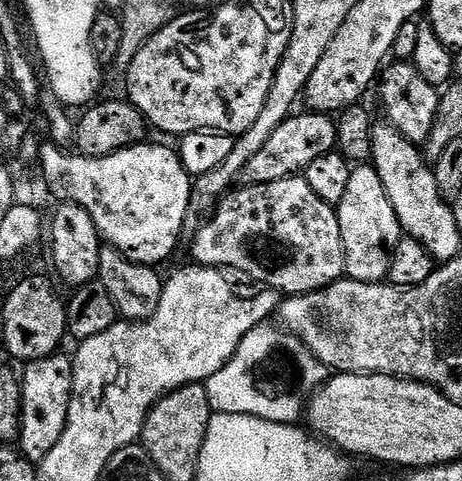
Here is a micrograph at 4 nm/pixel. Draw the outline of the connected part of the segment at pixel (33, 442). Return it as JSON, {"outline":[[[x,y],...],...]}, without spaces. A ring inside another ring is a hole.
{"outline":[[[56,353],[44,359],[32,359],[21,371],[23,385],[23,428],[17,440],[18,450],[33,464],[40,464],[43,458],[61,441],[69,417],[71,386],[73,385],[73,363],[63,353]]]}

